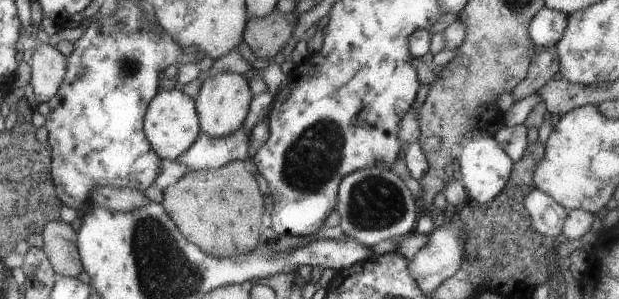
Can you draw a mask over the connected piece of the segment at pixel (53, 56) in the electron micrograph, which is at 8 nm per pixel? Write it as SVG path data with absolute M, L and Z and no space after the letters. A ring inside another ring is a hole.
M36 42L28 62L30 69L29 83L32 85L37 105L47 102L60 87L66 62L65 57L54 47Z

